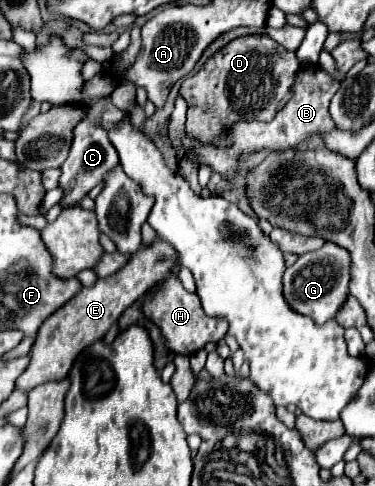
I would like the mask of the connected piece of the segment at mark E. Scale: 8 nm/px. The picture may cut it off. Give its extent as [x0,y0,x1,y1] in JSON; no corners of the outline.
[17,241,175,393]

